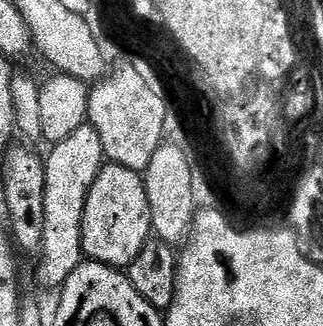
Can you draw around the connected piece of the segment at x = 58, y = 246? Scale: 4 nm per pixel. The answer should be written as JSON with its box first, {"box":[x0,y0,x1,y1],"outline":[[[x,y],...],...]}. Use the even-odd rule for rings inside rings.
{"box":[37,125,106,289],"outline":[[[88,125],[75,129],[67,141],[52,144],[53,151],[44,160],[45,164],[45,220],[43,221],[43,245],[39,262],[41,268],[37,275],[49,287],[60,289],[65,286],[67,277],[75,273],[75,269],[83,262],[83,252],[81,249],[81,230],[83,229],[83,213],[87,205],[87,197],[91,185],[95,185],[95,177],[101,172],[103,164],[106,162],[103,141],[99,141],[99,133],[95,128]]]}

